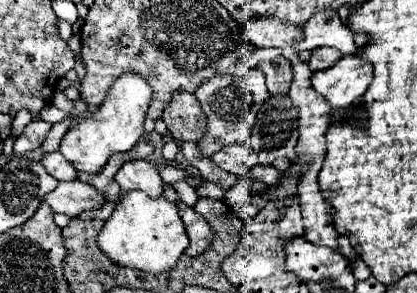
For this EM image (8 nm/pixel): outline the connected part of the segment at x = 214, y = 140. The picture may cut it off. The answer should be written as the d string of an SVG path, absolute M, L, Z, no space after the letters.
M250 69L242 77L214 77L206 83L202 83L194 91L196 99L202 105L202 111L206 113L208 127L202 139L198 141L200 157L212 157L218 149L234 143L246 143L252 131L252 125L256 121L256 113L262 107L262 103L270 97L264 83L264 73L260 69Z

